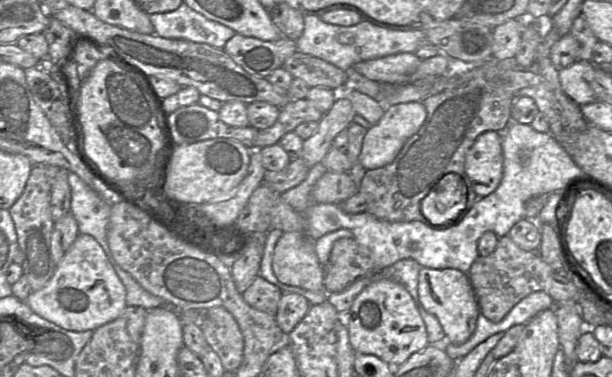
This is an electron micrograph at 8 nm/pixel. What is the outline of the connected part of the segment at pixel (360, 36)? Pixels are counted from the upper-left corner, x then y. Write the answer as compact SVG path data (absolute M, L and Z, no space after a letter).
M304 16L302 35L295 41L296 52L321 58L344 71L350 71L359 62L398 53L415 53L422 47L423 29L389 29L362 20L354 26L339 26L323 22L319 16Z

